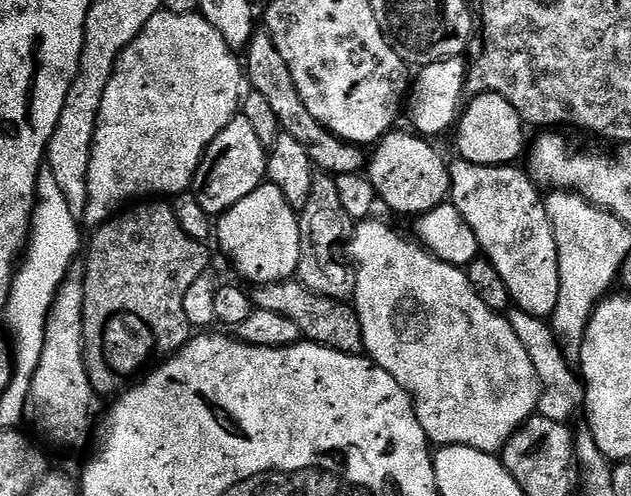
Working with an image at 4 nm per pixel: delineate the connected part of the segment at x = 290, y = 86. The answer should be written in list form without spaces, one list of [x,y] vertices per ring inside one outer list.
[[[265,32],[255,33],[244,51],[244,57],[246,57],[246,62],[244,58],[244,78],[249,89],[260,93],[264,99],[268,100],[269,107],[276,114],[281,133],[292,136],[292,139],[304,148],[314,168],[331,176],[363,173],[363,147],[355,146],[352,142],[337,138],[315,121],[312,114],[304,108],[304,104],[294,87],[292,76],[288,72],[288,66],[284,64],[284,56],[280,56],[280,52],[276,52],[276,44],[272,44],[269,34]]]

